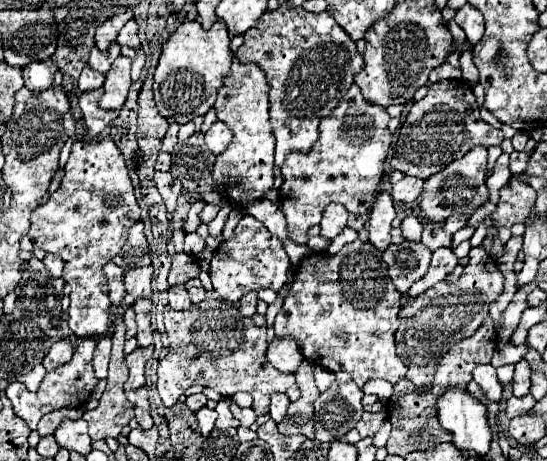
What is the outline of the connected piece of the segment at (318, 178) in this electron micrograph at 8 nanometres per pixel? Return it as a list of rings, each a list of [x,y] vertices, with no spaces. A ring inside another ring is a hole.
[[[353,84],[349,88],[349,92],[341,98],[341,102],[337,104],[335,110],[331,110],[331,114],[327,118],[323,118],[323,122],[319,124],[319,140],[313,144],[311,152],[305,154],[289,154],[281,172],[285,176],[285,182],[279,190],[279,202],[281,208],[287,216],[287,228],[289,228],[289,236],[295,244],[305,244],[307,242],[307,230],[315,224],[319,224],[319,218],[323,214],[323,210],[327,208],[327,204],[331,202],[339,202],[347,208],[349,212],[349,228],[353,230],[363,230],[367,218],[369,218],[369,210],[379,194],[377,186],[383,178],[383,164],[389,152],[389,144],[391,144],[391,132],[387,128],[389,122],[389,114],[385,108],[375,106],[365,102],[365,98],[361,96],[361,90]]]

